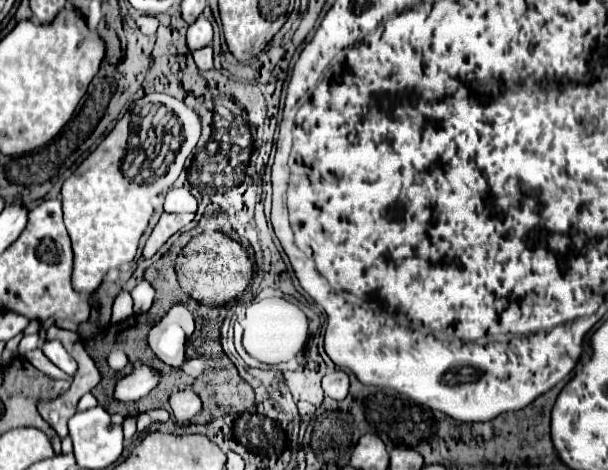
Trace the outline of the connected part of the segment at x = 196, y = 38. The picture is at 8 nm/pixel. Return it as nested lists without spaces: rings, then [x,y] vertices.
[[[200,16],[188,28],[188,48],[196,50],[196,48],[202,48],[202,46],[208,46],[210,42],[212,42],[212,24],[204,16]]]

